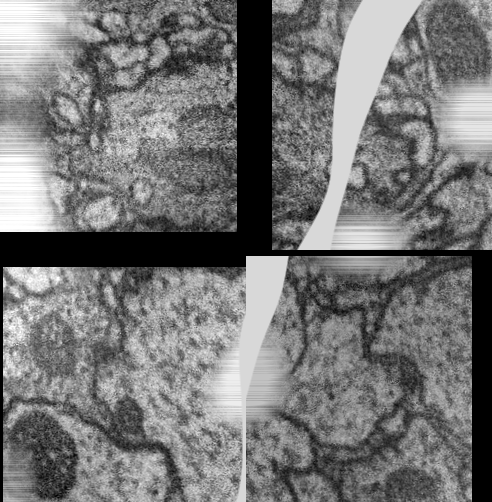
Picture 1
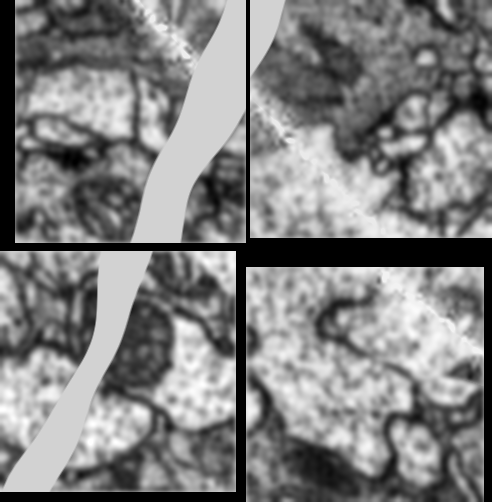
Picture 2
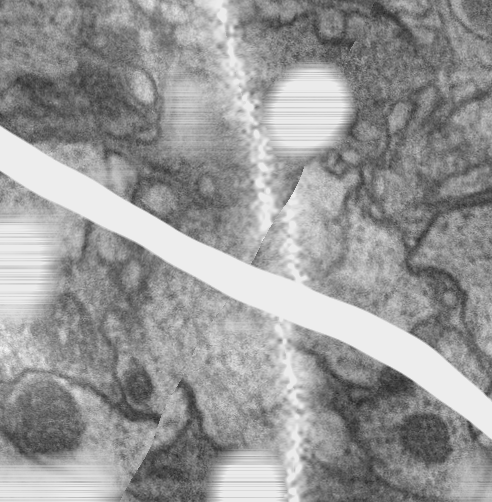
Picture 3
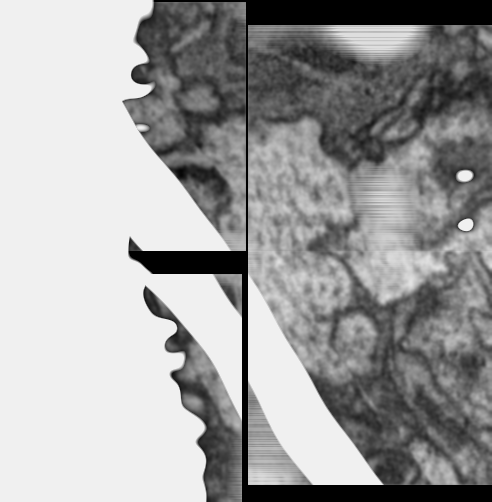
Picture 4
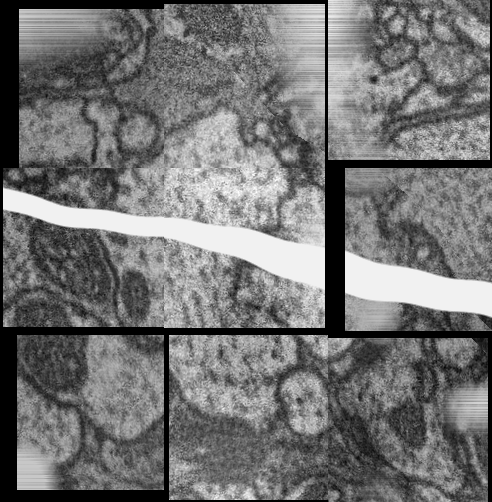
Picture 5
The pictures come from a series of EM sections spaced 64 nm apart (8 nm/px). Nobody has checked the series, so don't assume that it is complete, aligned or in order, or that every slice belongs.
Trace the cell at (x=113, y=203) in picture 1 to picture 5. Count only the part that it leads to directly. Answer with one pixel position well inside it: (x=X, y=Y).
(x=138, y=132)

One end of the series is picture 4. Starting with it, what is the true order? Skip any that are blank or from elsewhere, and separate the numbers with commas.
4, 5, 2, 3, 1

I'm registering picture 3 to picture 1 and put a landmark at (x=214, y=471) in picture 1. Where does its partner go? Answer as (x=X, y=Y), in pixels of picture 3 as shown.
(x=231, y=408)

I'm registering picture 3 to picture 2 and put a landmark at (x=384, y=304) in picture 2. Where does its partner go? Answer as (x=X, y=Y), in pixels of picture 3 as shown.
(x=343, y=264)

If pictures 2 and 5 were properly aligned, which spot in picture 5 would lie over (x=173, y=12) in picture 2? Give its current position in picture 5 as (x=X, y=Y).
(x=147, y=42)

